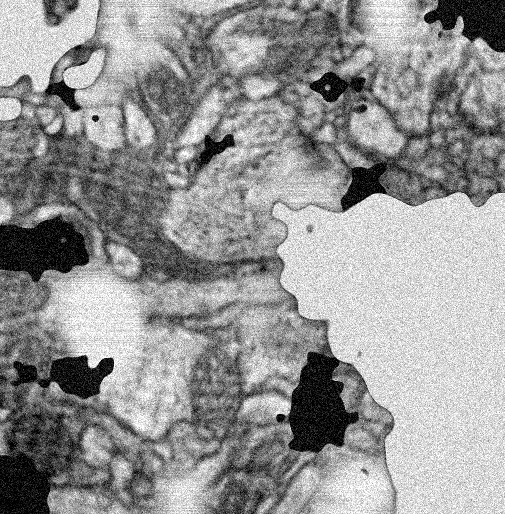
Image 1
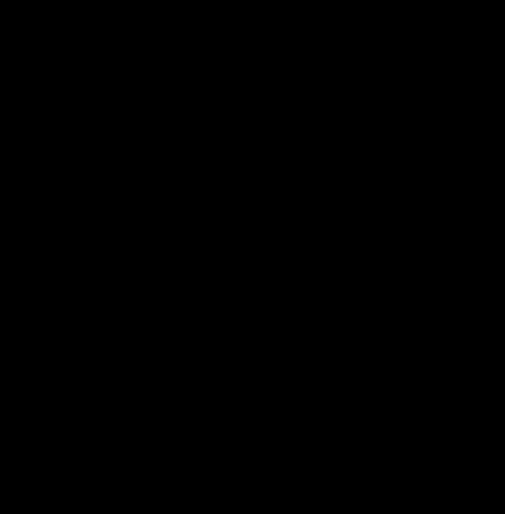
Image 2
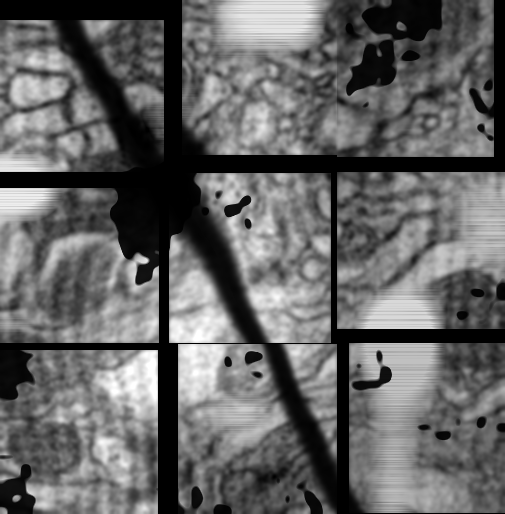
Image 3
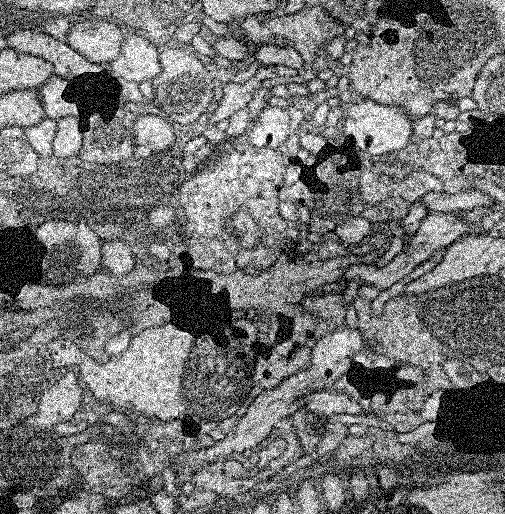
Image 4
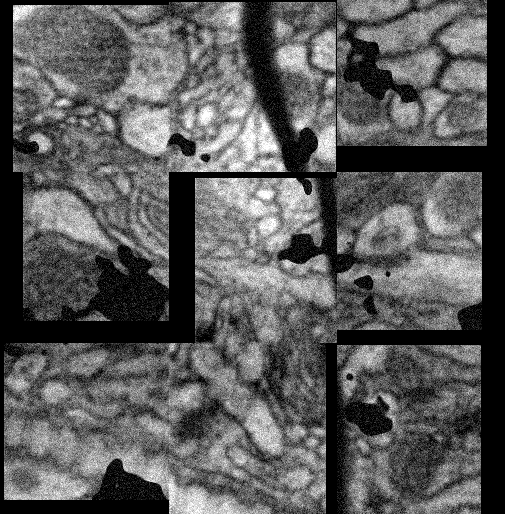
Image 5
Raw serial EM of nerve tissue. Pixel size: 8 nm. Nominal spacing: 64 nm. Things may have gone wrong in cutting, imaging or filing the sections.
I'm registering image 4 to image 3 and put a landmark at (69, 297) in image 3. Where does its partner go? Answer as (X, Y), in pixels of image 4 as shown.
(61, 270)

